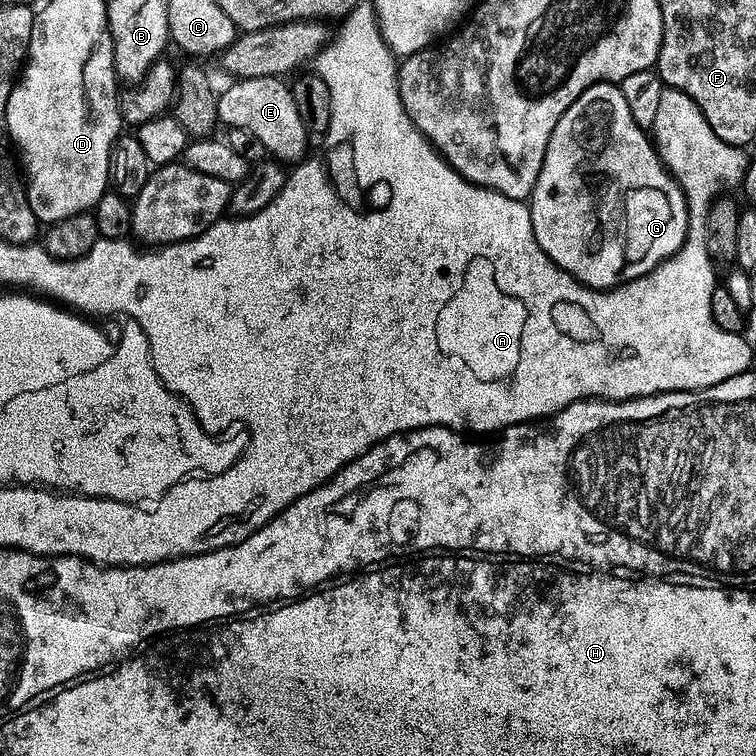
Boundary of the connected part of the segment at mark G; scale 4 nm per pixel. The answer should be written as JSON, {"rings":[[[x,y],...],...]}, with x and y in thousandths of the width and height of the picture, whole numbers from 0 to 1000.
{"rings":[[[788,111],[780,119],[775,119],[775,124],[770,124],[770,130],[765,130],[765,135],[759,135],[759,140],[749,146],[743,161],[738,161],[738,172],[733,172],[733,183],[728,183],[728,193],[722,198],[720,224],[701,261],[701,279],[706,294],[706,315],[712,325],[717,325],[720,335],[745,360],[753,360],[766,376],[783,381],[788,386],[803,386],[807,381],[819,381],[825,372],[848,370],[851,365],[860,364],[866,354],[876,352],[885,341],[896,339],[910,317],[913,295],[910,262],[885,228],[884,221],[878,218],[878,213],[874,212],[864,181],[853,171],[847,169],[844,161],[839,161],[839,151],[833,151],[833,139],[829,138],[820,115],[812,111]]]}

